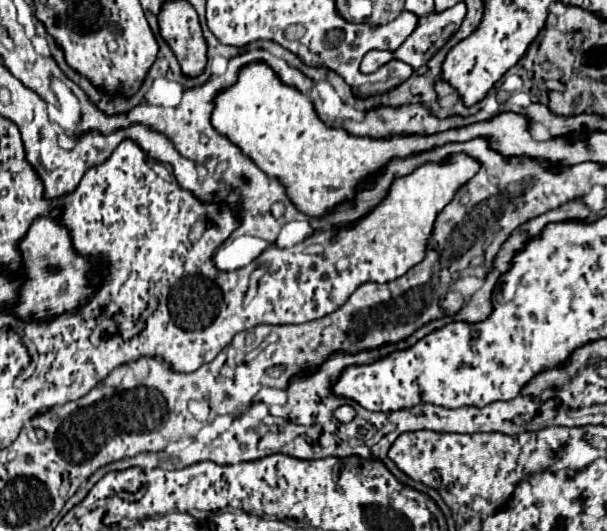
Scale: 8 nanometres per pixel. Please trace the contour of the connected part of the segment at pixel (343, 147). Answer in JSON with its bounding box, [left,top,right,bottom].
[212,63,446,217]

